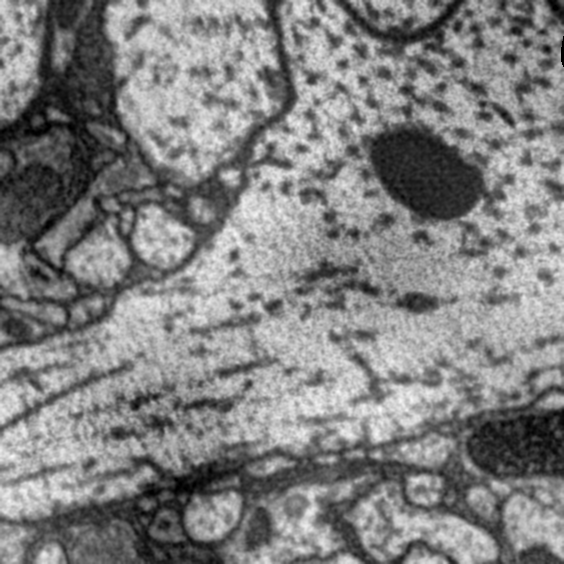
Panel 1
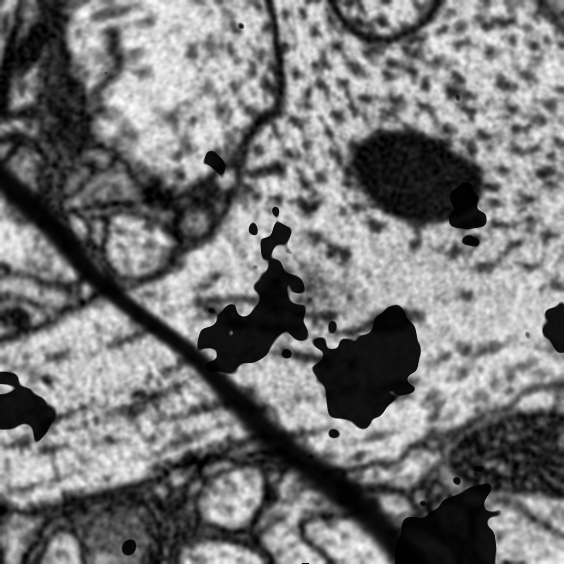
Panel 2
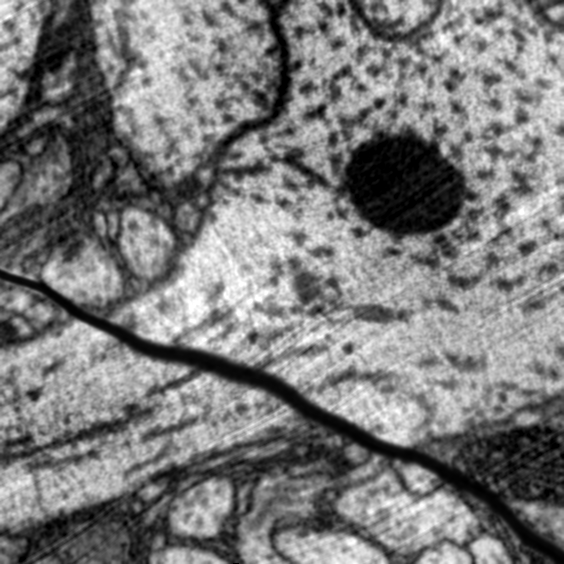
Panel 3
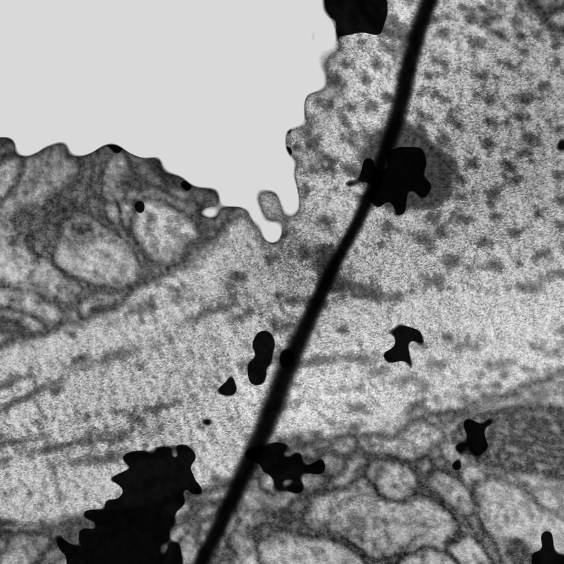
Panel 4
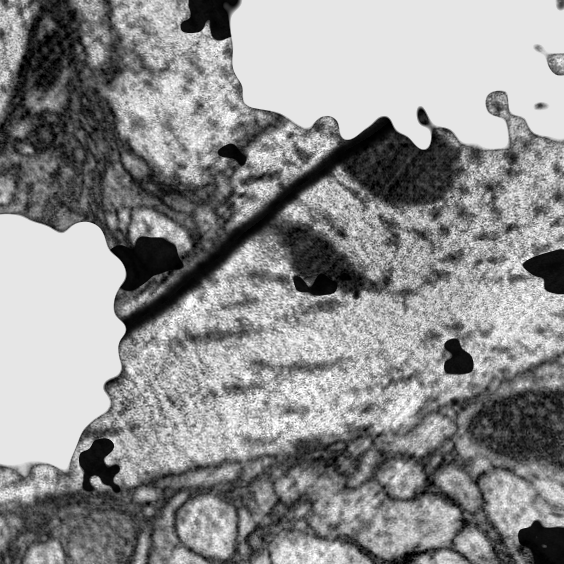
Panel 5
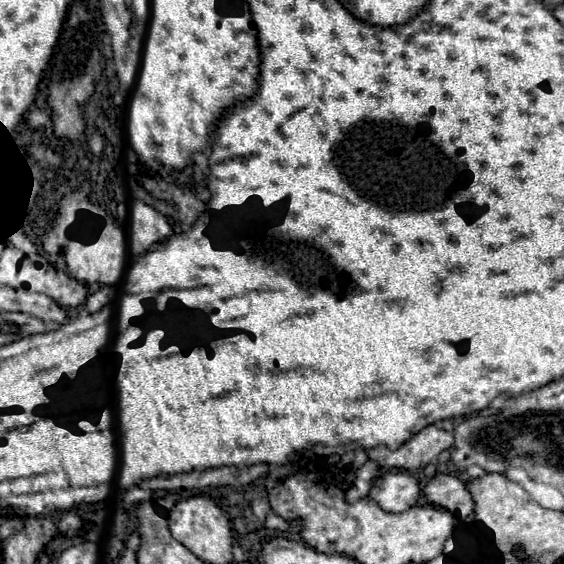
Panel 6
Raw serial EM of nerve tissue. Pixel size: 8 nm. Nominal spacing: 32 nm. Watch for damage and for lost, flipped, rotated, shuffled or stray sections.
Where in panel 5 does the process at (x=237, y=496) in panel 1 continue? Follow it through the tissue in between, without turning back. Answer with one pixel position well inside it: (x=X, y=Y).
(x=209, y=526)

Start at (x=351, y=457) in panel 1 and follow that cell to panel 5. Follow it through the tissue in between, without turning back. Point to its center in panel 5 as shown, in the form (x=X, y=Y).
(x=358, y=447)

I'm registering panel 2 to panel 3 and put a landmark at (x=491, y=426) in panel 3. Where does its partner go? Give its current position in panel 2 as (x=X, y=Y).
(x=495, y=412)

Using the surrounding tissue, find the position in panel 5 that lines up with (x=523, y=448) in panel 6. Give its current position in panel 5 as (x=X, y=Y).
(x=524, y=437)

